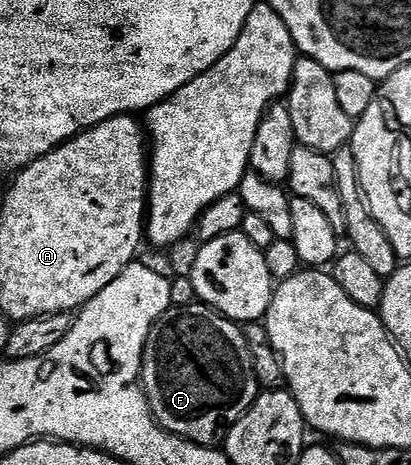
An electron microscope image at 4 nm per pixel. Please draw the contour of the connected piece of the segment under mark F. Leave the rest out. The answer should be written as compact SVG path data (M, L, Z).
M201 303L171 307L154 324L142 353L140 380L154 418L163 429L198 445L211 447L223 444L230 428L250 410L260 392L245 328Z

